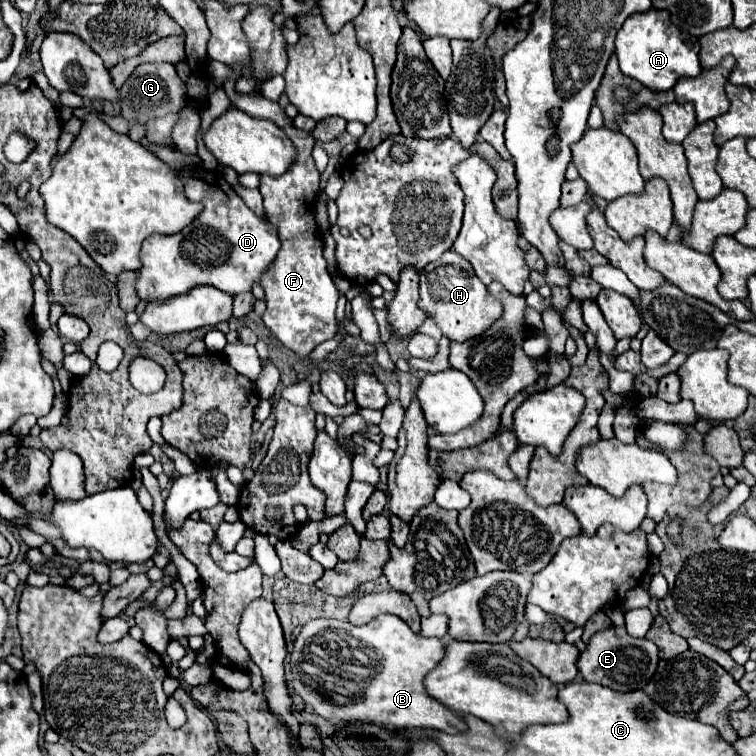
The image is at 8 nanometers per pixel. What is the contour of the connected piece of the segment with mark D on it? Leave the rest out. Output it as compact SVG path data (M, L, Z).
M182 169L178 177L186 197L202 203L204 211L176 235L152 235L144 241L140 251L142 269L136 281L140 299L164 301L198 285L210 285L234 297L252 291L252 285L260 283L280 249L276 227L268 219L258 217L220 173Z

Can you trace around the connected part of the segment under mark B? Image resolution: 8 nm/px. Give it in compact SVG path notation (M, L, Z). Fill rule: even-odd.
M376 615L366 625L312 619L296 637L290 673L296 695L324 719L362 719L396 729L464 731L460 715L432 699L422 679L444 657L444 643L422 637L396 615Z

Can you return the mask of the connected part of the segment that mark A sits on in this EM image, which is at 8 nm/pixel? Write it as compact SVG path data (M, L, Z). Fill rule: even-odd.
M650 9L648 13L636 13L626 19L616 35L616 57L622 73L652 91L668 91L682 77L698 77L702 73L698 53L700 41L674 27L668 11Z

